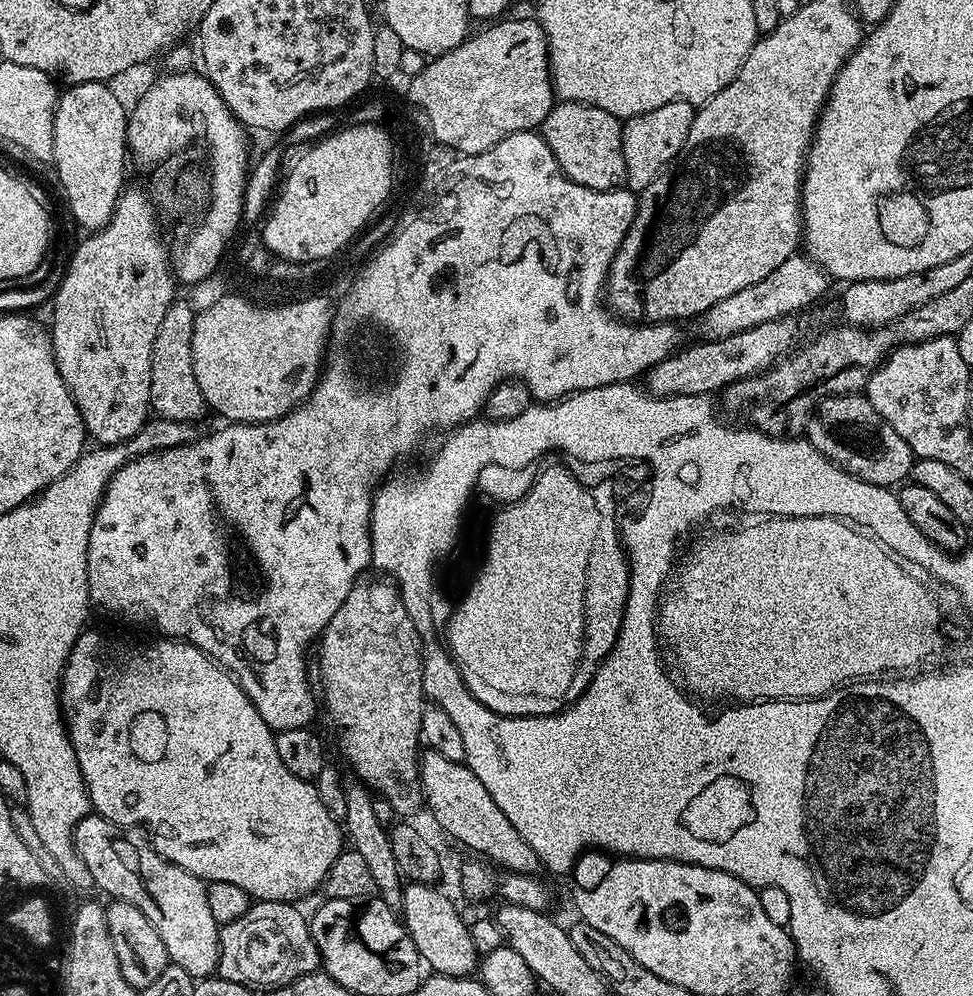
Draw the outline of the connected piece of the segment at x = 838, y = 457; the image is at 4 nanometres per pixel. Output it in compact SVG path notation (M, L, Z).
M867 395L828 396L822 400L820 405L812 411L812 417L808 420L806 439L826 459L844 469L849 476L857 476L871 484L896 486L911 477L914 457L906 438L899 436L894 431L894 426L890 426L890 422L886 422L882 418L882 414L878 414L878 410L874 410L874 406L870 406Z

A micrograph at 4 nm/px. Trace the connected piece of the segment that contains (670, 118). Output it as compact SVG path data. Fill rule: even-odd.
M675 100L665 104L665 106L656 107L652 111L644 111L640 115L627 117L622 124L622 152L626 161L627 178L625 185L628 190L634 193L641 193L646 186L657 177L663 168L668 167L672 160L680 153L682 146L686 140L686 135L689 133L690 126L693 125L693 120L696 117L695 105L692 105L685 100Z

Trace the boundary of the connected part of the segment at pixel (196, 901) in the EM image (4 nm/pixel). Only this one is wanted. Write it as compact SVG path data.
M90 814L76 823L72 837L77 854L90 869L93 885L97 889L100 887L102 891L109 892L109 897L138 906L138 910L142 910L142 914L150 918L154 930L158 930L158 938L162 938L162 946L166 946L166 954L171 963L182 966L182 970L186 970L186 974L194 978L203 978L215 973L220 957L221 925L214 922L214 914L210 911L206 899L208 884L205 881L158 854L151 839L136 826L115 824L105 816Z

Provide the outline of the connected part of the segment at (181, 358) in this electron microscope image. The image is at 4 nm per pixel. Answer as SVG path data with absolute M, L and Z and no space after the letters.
M173 299L166 310L158 334L154 338L152 351L152 373L150 374L150 408L157 417L178 422L196 422L206 412L202 391L194 376L194 362L191 361L191 335L197 313L187 299Z

